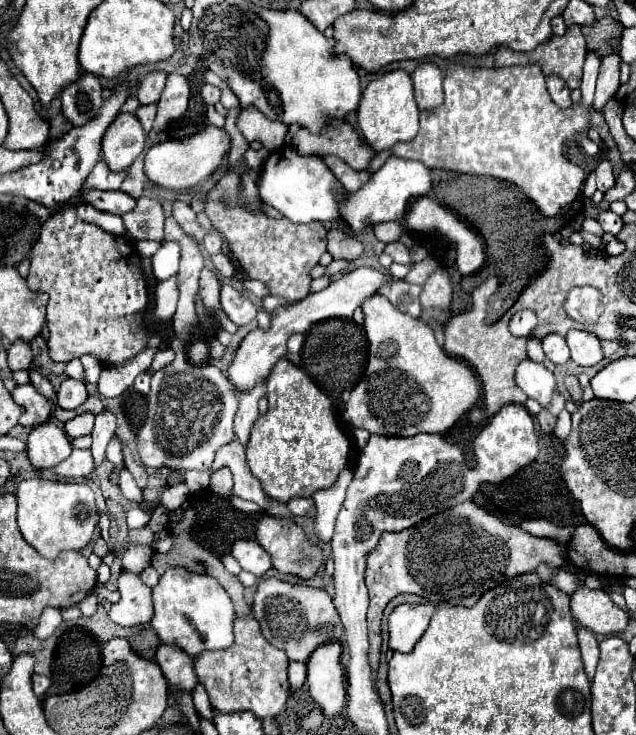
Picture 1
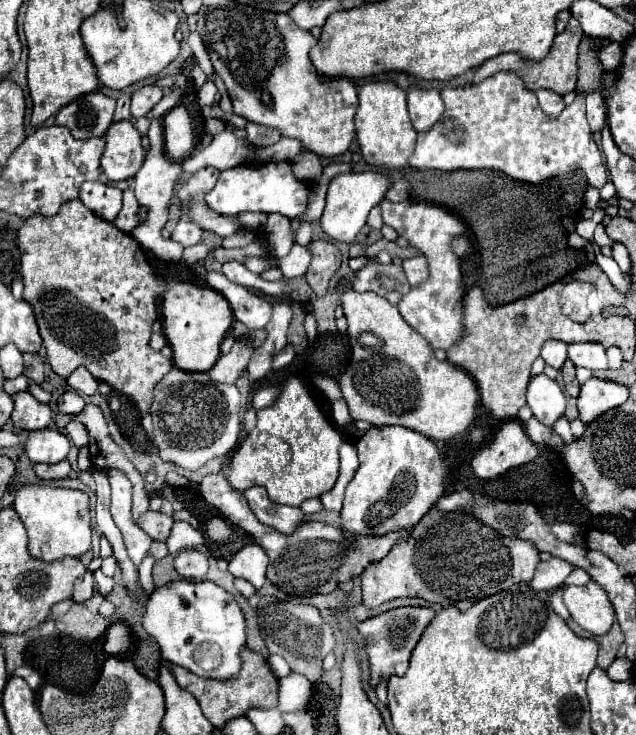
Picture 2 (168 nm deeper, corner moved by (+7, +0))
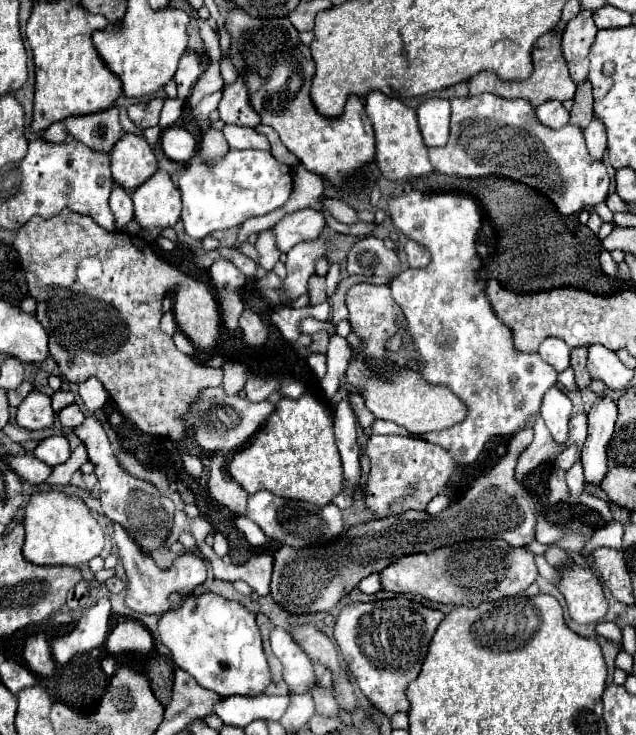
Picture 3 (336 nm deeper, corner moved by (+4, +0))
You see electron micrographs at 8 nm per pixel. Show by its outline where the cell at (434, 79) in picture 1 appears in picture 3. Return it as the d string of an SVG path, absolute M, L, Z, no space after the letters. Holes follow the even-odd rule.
M429 98L417 108L417 116L427 148L445 146L449 140L449 116L451 116L449 100Z

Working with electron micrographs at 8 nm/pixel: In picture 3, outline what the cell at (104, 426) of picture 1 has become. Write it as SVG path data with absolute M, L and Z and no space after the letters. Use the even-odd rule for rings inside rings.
M115 524L115 534L113 534L117 548L119 548L119 556L123 560L129 584L127 584L127 592L125 592L125 602L129 608L133 608L139 614L153 614L153 616L161 616L169 610L177 610L179 602L171 602L171 594L179 594L179 596L191 596L193 590L205 582L207 578L207 564L203 558L199 558L197 554L185 552L185 556L179 556L175 560L175 564L169 570L161 570L155 566L153 558L147 558L147 554L143 554L143 550L139 550L139 546L135 546L135 542L131 542L127 538L127 530L123 530L123 526Z

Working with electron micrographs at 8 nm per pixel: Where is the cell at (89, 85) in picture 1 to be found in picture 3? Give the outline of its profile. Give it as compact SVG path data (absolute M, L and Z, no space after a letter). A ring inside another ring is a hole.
M115 106L111 110L103 110L93 116L73 116L63 122L73 138L87 144L91 150L105 154L109 154L117 144L117 140L121 140L121 136L125 134L119 124Z

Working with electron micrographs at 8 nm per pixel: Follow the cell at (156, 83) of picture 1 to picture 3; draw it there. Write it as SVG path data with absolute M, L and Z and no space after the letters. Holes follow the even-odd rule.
M153 98L153 100L143 100L143 102L137 102L137 104L129 106L127 114L137 128L145 130L145 128L151 128L151 126L159 124L161 108L163 108L163 100Z

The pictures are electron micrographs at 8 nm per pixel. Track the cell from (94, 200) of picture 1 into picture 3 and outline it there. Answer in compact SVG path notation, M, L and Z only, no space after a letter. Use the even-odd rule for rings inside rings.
M113 186L111 190L111 198L109 198L109 206L111 212L115 216L115 224L117 230L125 230L125 226L133 220L133 202L131 202L131 194L127 190L123 190L121 186Z

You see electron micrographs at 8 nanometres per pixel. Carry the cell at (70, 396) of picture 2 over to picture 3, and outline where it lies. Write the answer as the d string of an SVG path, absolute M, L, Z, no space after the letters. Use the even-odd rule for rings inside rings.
M69 404L69 406L65 406L65 408L59 412L59 422L61 422L65 428L77 428L83 420L85 420L85 414L83 414L83 410L81 410L77 404Z

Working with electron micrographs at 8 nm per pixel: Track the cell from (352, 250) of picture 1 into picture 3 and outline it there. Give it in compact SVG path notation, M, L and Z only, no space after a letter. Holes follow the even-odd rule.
M325 276L311 278L309 288L307 288L307 294L309 294L309 304L311 306L325 302L327 300L327 294L325 294Z

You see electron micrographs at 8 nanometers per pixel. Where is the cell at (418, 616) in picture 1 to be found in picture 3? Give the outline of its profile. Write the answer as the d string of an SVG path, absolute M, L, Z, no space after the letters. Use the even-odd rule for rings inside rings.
M405 596L377 602L353 602L341 610L333 636L357 686L383 716L391 718L395 712L409 712L411 702L405 690L409 682L419 676L429 642L443 616L443 612L431 610Z

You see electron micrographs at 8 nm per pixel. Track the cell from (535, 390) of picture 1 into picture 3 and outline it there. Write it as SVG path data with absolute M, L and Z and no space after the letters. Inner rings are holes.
M551 388L543 398L541 418L545 420L553 440L559 446L565 446L569 440L569 414L571 414L571 400L559 388Z

